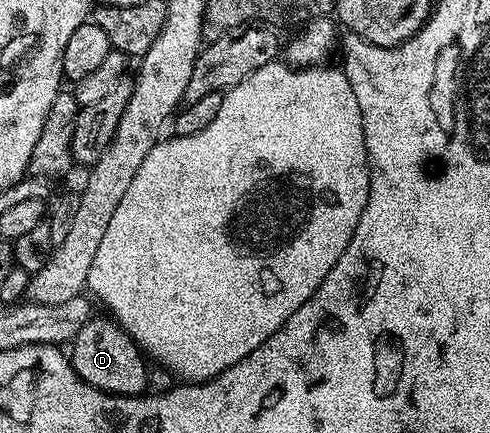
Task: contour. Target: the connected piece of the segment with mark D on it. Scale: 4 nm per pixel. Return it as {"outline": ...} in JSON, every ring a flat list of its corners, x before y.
{"outline":[[91,316,72,340,74,353,71,352,69,358,74,364,74,370,78,372,80,379,105,393,114,393,117,397,145,394,147,358,129,333,117,321,106,317]]}

